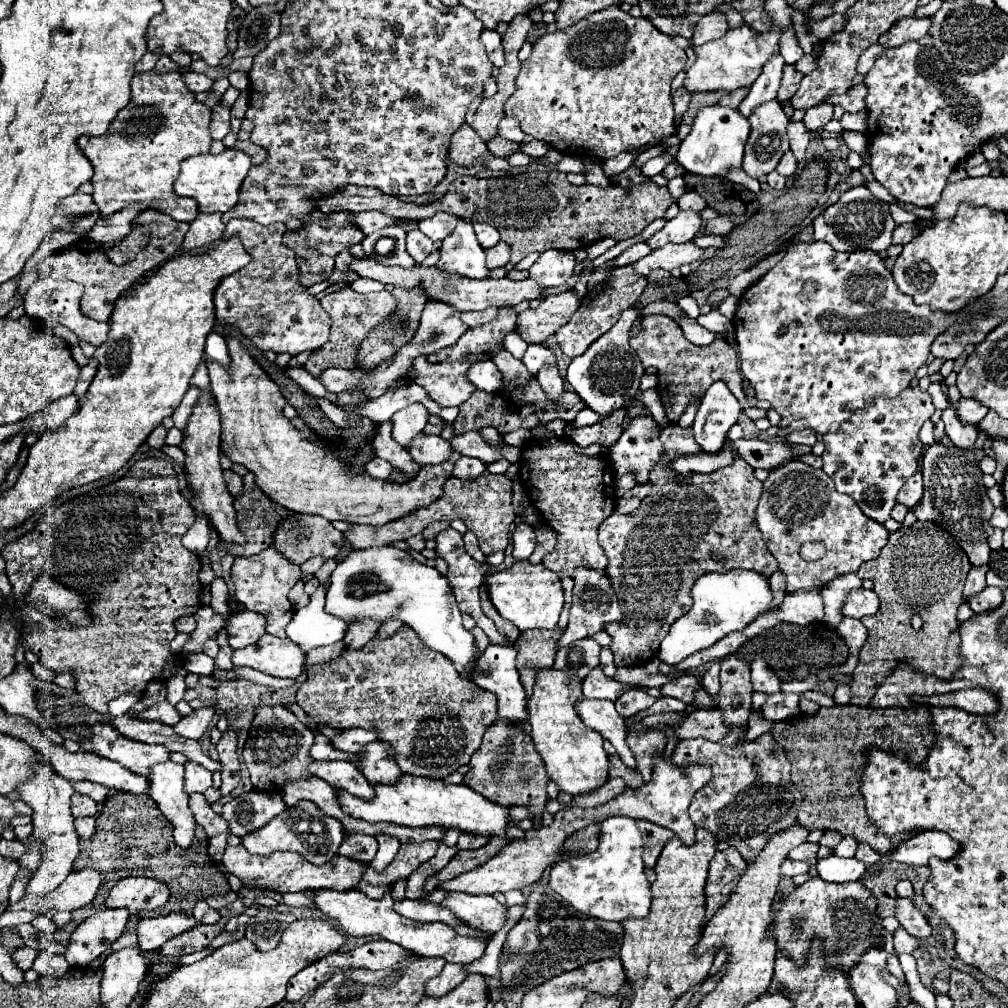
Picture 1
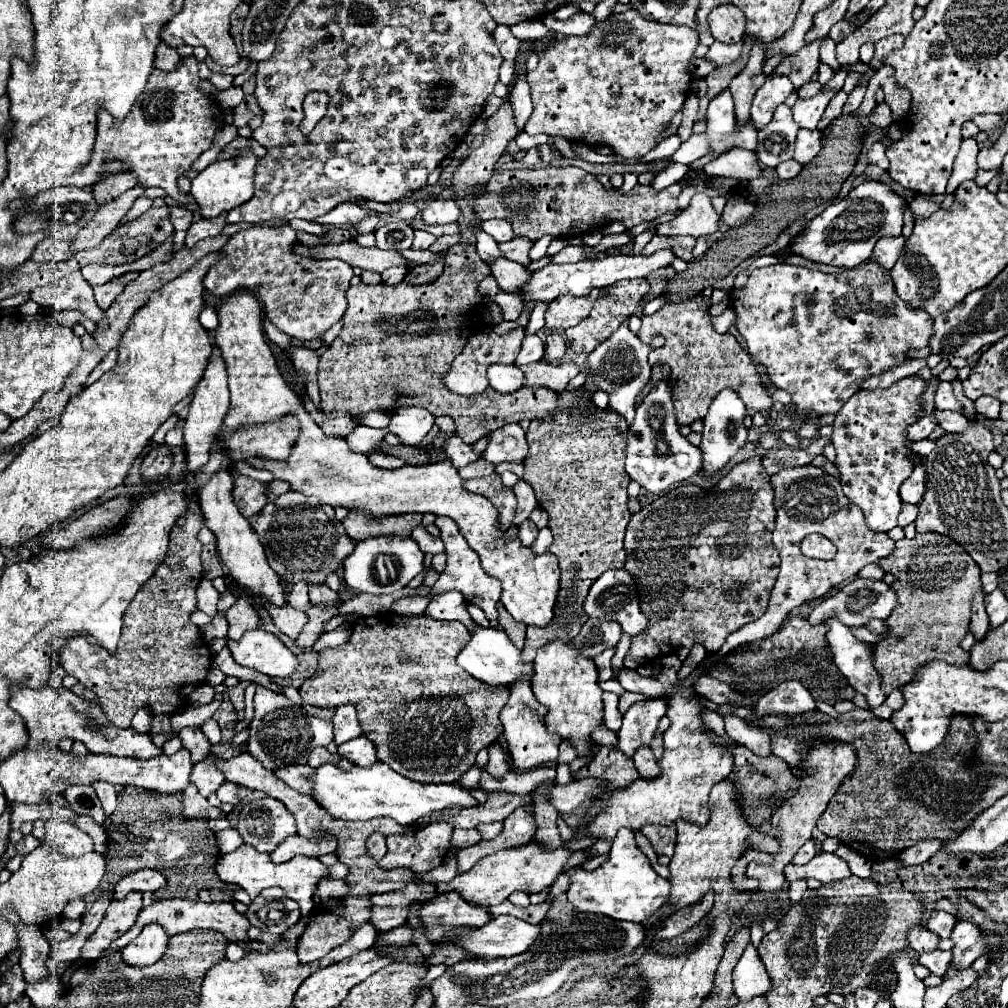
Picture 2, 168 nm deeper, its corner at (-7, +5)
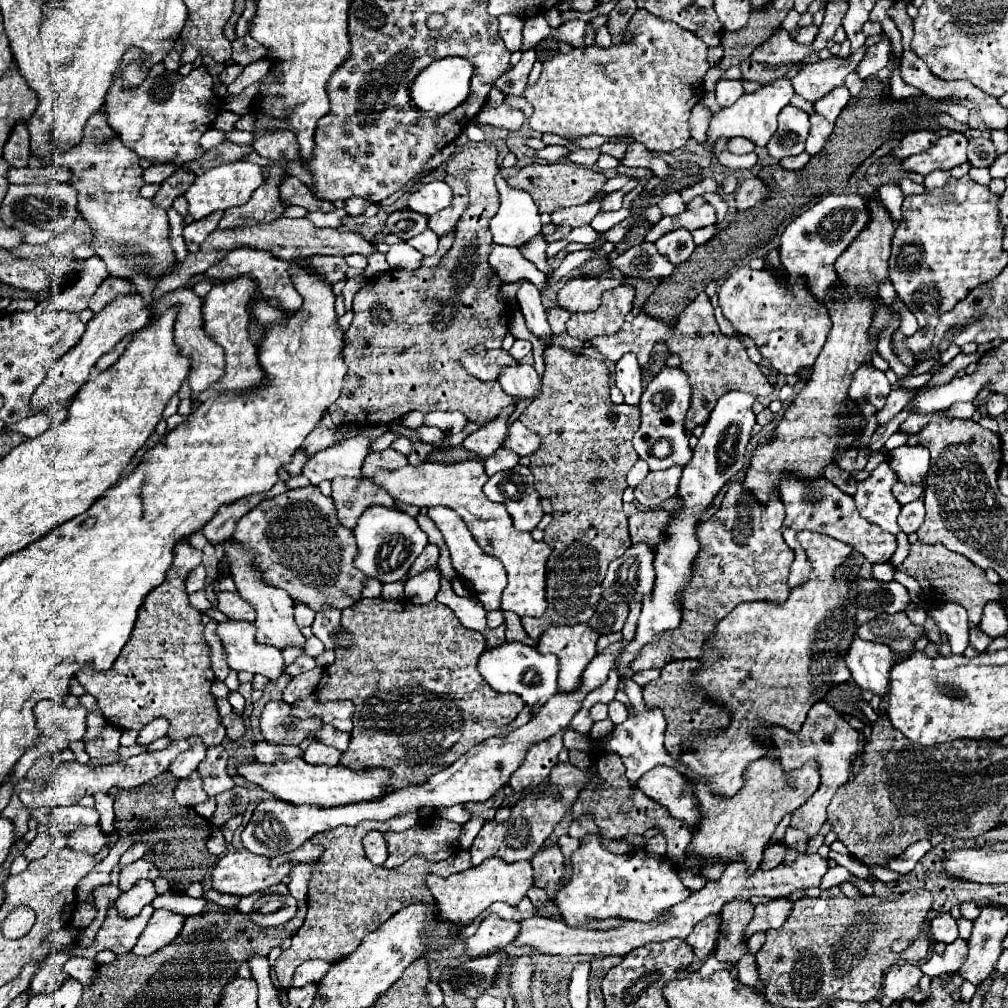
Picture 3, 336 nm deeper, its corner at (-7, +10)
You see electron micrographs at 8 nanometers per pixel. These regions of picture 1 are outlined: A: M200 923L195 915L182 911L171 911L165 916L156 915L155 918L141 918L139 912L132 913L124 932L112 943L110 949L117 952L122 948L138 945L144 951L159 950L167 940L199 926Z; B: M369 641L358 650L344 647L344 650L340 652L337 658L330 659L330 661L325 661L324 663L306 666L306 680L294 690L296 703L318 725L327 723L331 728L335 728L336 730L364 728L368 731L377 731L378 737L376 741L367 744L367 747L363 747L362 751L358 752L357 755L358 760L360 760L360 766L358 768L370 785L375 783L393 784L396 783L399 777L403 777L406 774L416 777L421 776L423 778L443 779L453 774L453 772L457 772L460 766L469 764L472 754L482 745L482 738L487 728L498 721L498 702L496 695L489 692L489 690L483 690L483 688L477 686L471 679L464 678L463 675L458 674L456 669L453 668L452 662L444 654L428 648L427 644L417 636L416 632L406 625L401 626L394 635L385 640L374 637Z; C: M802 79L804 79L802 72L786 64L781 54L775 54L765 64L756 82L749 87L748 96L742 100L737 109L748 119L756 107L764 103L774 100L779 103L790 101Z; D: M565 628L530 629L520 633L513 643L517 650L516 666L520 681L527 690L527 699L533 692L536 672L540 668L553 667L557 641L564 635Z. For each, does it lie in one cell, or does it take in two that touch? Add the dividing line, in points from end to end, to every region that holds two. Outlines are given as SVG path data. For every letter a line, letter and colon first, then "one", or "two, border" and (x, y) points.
A: two, border (141, 918), (136, 923), (135, 929), (136, 942), (138, 944)
B: two, border (376, 741), (385, 742), (388, 745), (391, 757), (403, 774)
C: two, border (785, 63), (777, 91), (777, 99)
D: one

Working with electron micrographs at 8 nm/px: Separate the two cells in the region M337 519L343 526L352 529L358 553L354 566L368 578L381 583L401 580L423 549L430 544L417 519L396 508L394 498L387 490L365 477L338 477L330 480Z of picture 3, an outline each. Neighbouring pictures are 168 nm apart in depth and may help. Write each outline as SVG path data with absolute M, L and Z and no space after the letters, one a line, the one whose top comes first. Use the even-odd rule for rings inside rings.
M338 477L330 480L337 519L352 529L364 510L371 506L396 508L394 498L387 490L365 477Z
M371 506L364 510L352 530L358 546L354 566L368 578L374 578L381 583L401 580L427 544L430 544L427 533L421 530L417 519L397 508Z

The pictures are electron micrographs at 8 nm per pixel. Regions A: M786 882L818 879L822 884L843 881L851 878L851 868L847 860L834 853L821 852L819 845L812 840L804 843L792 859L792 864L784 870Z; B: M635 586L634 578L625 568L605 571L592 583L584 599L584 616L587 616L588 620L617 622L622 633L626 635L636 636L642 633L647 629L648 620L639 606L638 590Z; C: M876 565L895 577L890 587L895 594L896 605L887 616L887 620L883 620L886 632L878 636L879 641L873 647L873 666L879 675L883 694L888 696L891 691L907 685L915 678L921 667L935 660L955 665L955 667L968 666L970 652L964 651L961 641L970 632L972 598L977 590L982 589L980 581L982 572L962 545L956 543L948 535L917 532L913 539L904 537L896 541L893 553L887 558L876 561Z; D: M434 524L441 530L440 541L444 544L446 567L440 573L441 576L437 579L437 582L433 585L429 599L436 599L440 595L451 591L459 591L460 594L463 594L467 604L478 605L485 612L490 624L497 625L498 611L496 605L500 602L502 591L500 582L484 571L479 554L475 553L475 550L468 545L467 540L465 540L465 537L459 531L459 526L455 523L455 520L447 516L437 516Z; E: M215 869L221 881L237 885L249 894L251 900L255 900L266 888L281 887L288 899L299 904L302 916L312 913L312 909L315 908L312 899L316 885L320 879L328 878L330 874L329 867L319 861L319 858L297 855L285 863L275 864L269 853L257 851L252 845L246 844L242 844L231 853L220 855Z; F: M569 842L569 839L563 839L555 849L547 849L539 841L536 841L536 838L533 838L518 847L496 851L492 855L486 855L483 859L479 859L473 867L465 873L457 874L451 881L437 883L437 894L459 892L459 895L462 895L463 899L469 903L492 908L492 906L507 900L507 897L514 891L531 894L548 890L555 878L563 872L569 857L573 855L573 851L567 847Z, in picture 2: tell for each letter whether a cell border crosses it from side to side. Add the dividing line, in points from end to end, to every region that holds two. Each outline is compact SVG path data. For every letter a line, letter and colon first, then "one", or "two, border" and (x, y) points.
A: two, border (819, 851), (804, 864), (792, 864)
B: one
C: one
D: one
E: one
F: one

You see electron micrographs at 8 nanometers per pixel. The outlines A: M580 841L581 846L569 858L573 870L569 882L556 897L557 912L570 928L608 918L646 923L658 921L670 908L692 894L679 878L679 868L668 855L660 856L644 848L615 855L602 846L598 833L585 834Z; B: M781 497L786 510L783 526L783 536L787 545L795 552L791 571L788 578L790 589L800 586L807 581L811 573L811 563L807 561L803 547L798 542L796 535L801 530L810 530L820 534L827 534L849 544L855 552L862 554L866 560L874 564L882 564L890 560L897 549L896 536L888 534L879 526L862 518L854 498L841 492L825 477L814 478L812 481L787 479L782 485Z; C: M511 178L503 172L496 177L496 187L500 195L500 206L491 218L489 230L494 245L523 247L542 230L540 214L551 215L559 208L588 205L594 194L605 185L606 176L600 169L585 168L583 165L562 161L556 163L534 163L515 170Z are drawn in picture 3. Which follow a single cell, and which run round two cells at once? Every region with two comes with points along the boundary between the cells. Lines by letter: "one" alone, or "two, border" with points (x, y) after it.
A: one
B: one
C: two, border (505, 176), (505, 180), (512, 187), (524, 189), (531, 196), (540, 213)

